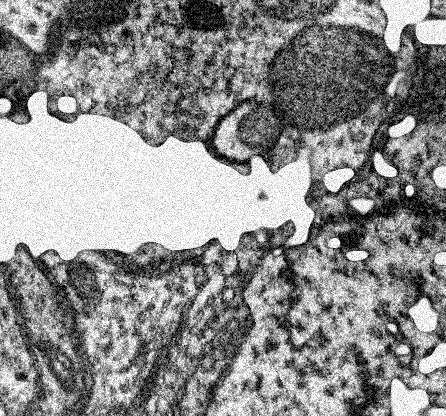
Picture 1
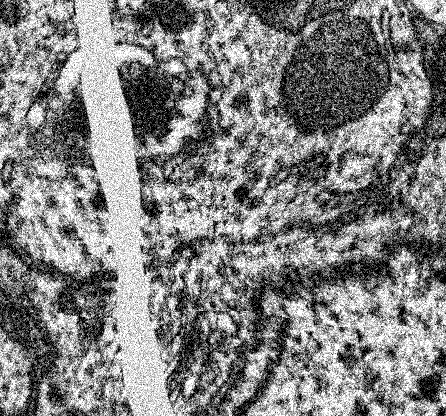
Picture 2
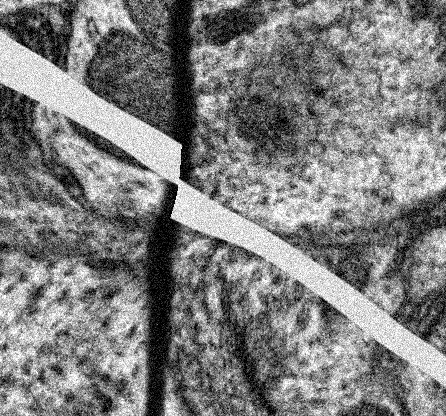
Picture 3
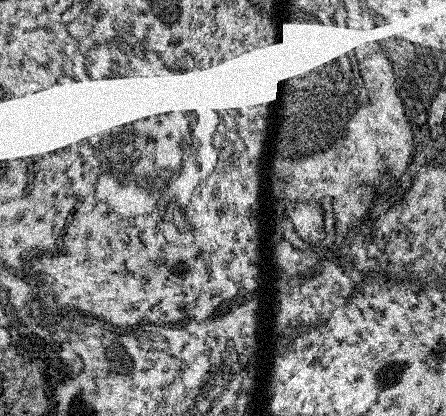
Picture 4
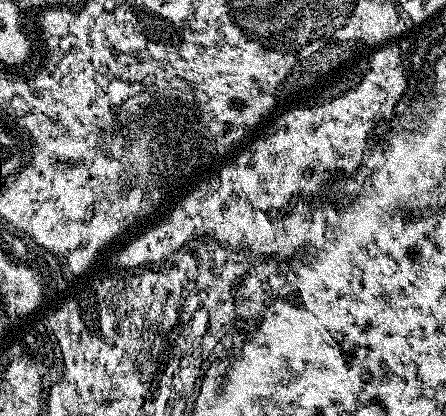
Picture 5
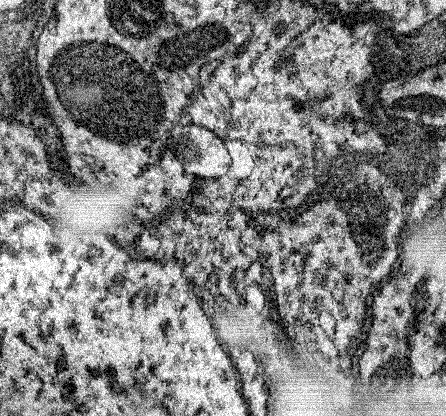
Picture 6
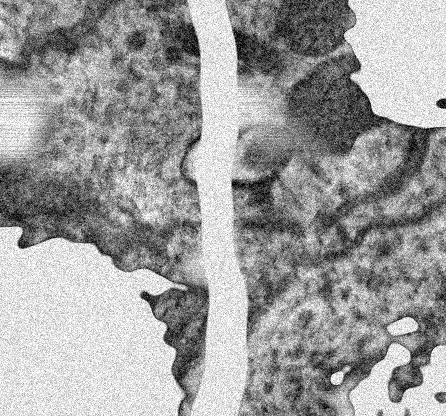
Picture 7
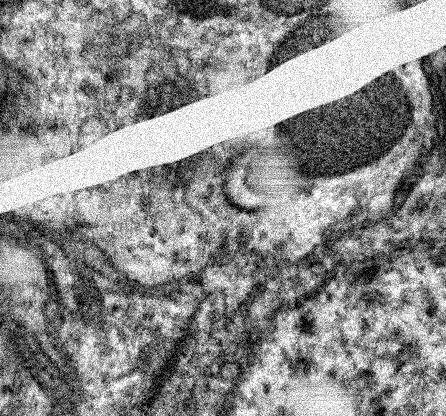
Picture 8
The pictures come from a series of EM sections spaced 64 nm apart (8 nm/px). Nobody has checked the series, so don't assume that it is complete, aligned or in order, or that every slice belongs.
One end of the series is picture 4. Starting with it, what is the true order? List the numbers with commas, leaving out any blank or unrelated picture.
4, 2, 5, 3, 8, 1, 7, 6

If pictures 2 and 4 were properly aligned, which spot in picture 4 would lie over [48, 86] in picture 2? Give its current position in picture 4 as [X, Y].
[81, 74]

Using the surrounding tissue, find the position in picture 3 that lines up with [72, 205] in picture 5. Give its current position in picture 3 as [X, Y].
[408, 159]

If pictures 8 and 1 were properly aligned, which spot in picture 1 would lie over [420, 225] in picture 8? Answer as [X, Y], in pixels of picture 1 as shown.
[399, 187]

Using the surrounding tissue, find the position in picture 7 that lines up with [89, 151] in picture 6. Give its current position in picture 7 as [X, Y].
[383, 140]

